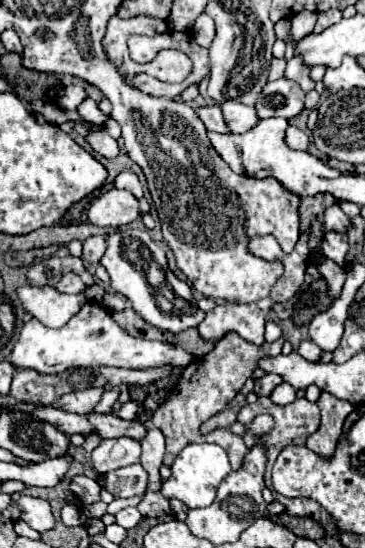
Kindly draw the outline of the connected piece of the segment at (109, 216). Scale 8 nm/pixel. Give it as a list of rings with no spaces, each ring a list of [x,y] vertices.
[[[112,188],[96,198],[88,208],[88,220],[96,226],[120,228],[140,216],[138,198],[128,190]]]

